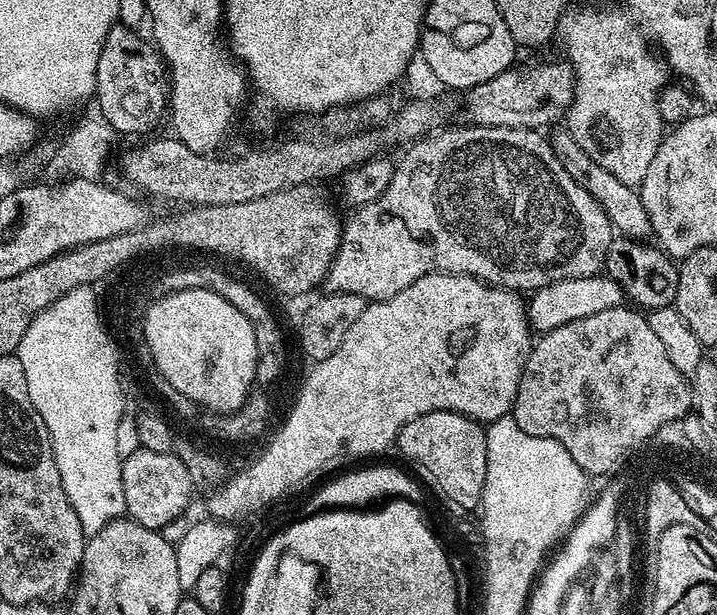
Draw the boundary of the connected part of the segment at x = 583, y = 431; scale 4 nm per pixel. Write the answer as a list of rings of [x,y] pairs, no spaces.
[[[621,306],[566,322],[566,326],[543,333],[533,343],[518,382],[510,420],[526,430],[526,434],[554,438],[570,450],[570,458],[574,458],[589,477],[604,478],[608,476],[606,470],[620,457],[623,448],[631,447],[636,440],[648,436],[653,428],[672,419],[672,416],[679,416],[682,420],[689,415],[693,404],[694,388],[689,377],[682,375],[670,363],[662,341],[655,336],[654,330],[650,330],[647,315],[635,307]]]

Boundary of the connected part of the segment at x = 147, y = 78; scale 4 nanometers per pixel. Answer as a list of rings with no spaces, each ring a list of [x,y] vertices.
[[[117,26],[106,34],[106,42],[102,46],[102,54],[98,54],[98,70],[96,71],[96,90],[94,100],[100,103],[99,115],[113,127],[121,137],[136,136],[144,132],[160,115],[166,112],[166,65],[155,43],[143,40],[135,27]]]

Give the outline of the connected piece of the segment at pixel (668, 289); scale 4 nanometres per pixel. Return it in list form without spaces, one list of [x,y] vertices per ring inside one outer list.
[[[617,235],[610,242],[610,250],[606,250],[603,271],[611,280],[618,282],[625,297],[637,309],[670,308],[675,305],[680,270],[677,261],[655,243]]]

